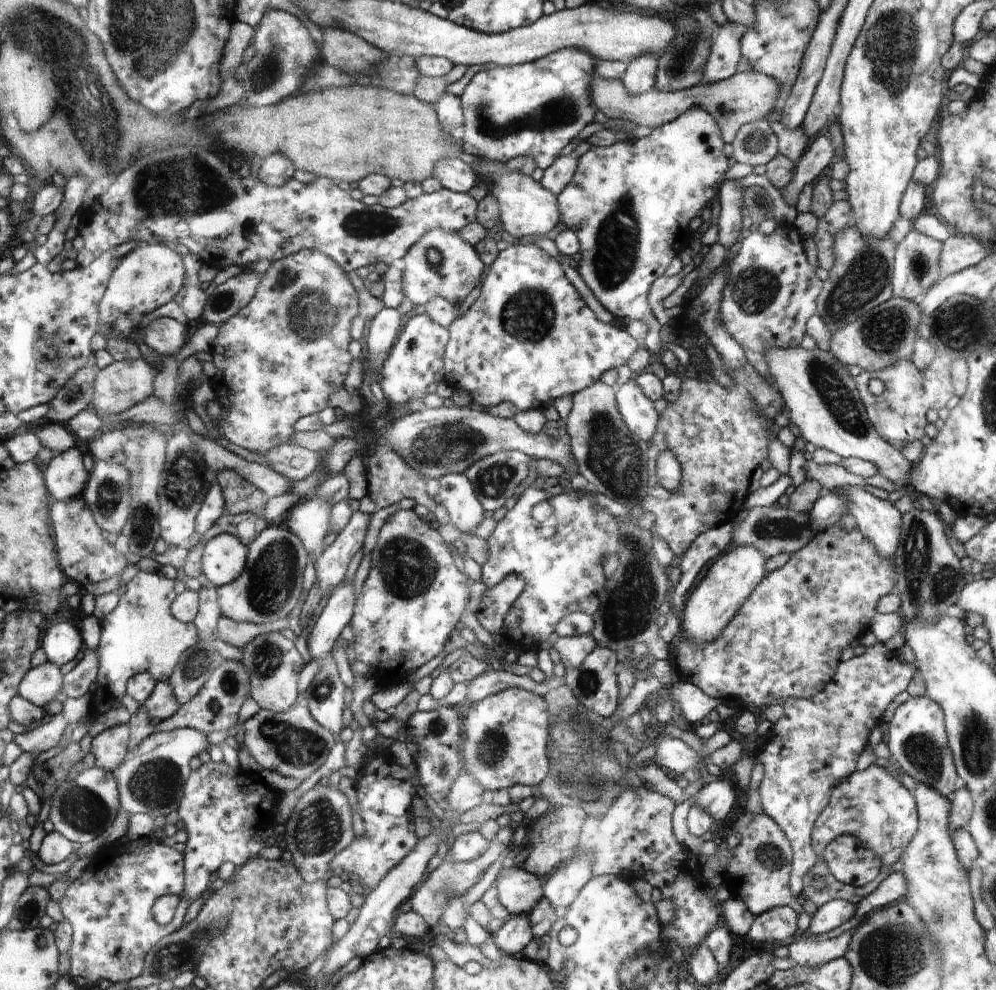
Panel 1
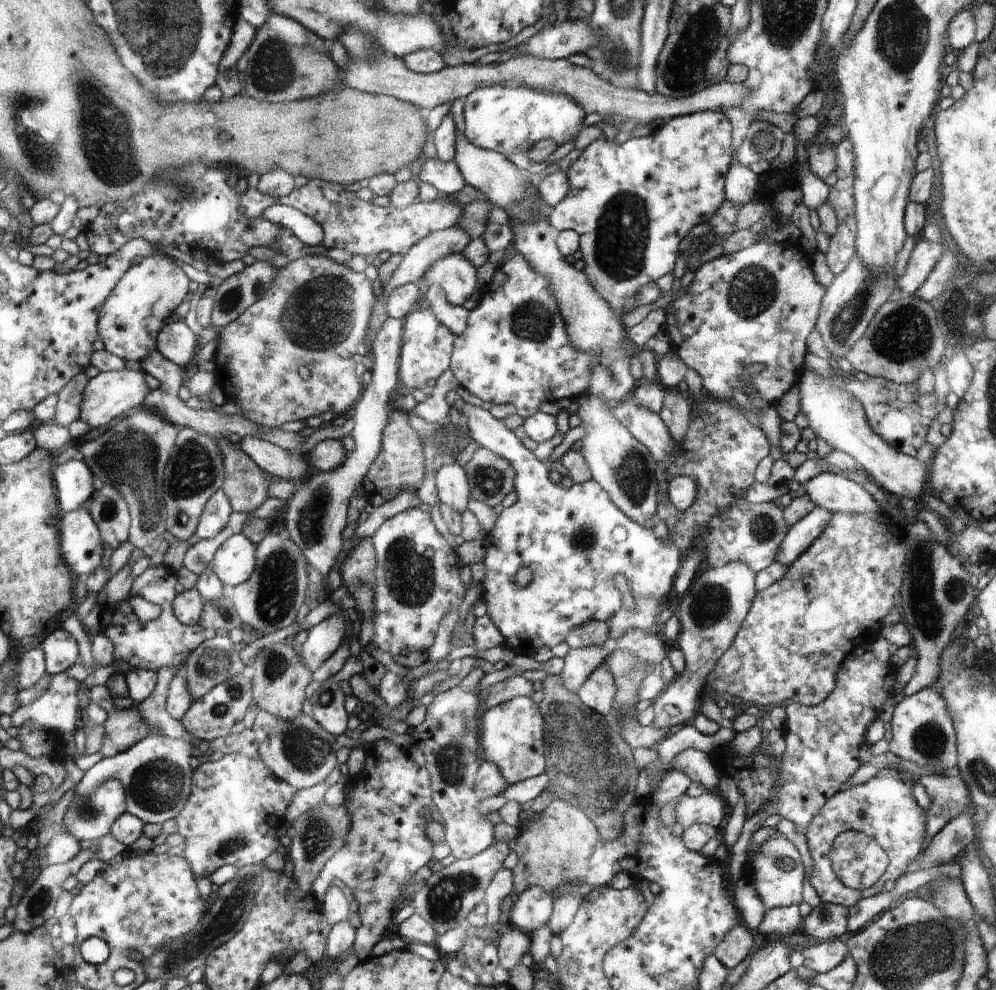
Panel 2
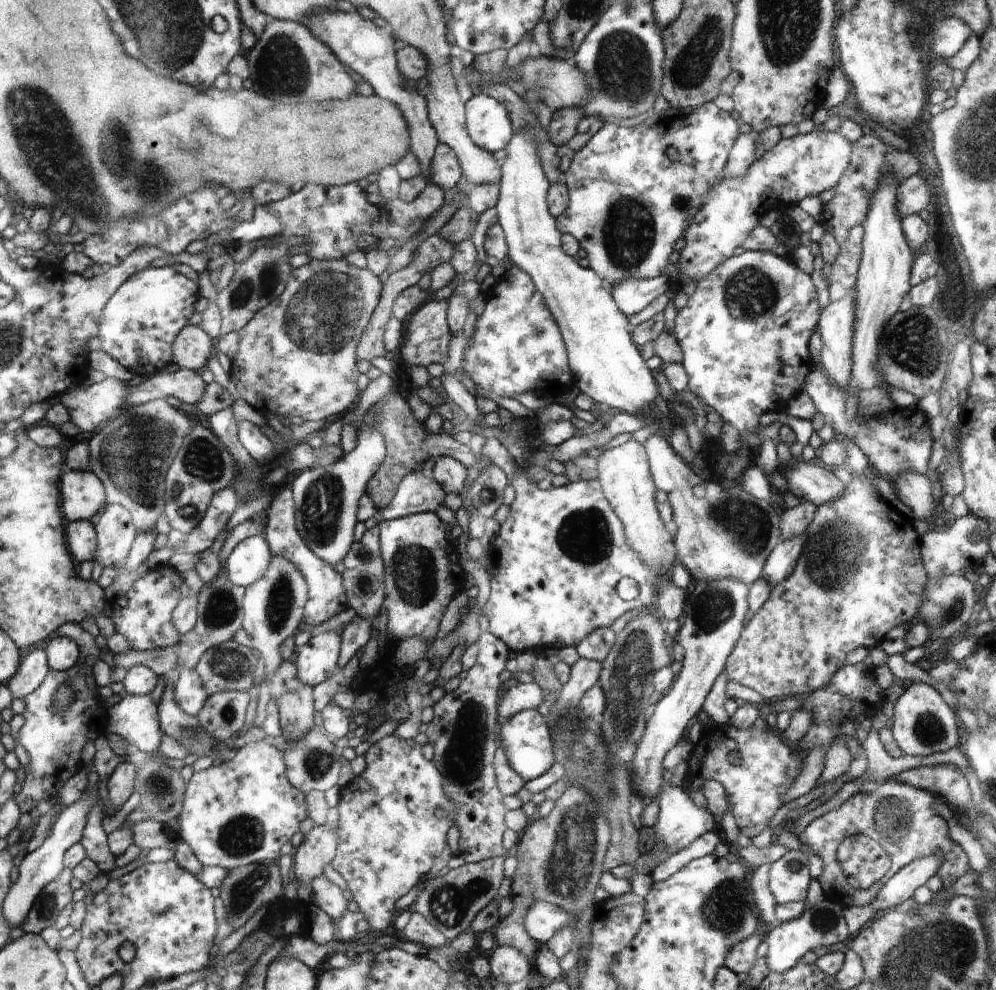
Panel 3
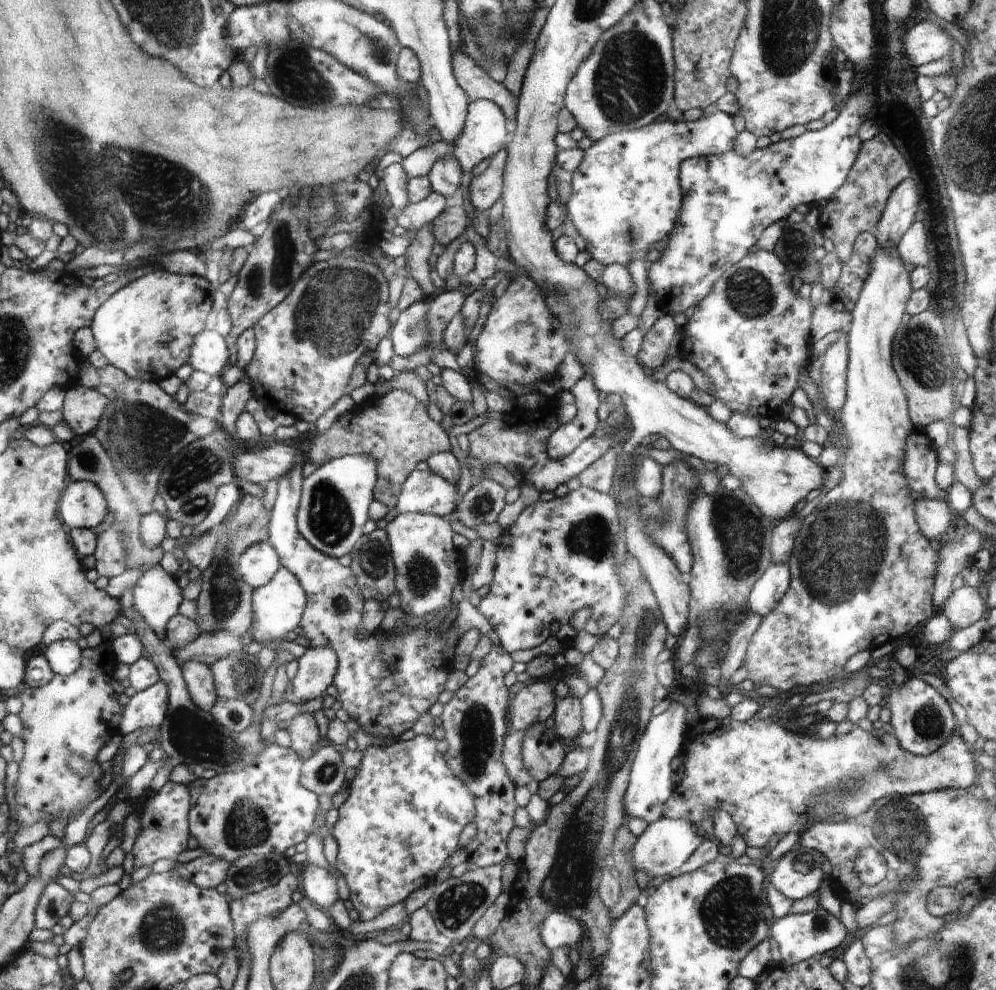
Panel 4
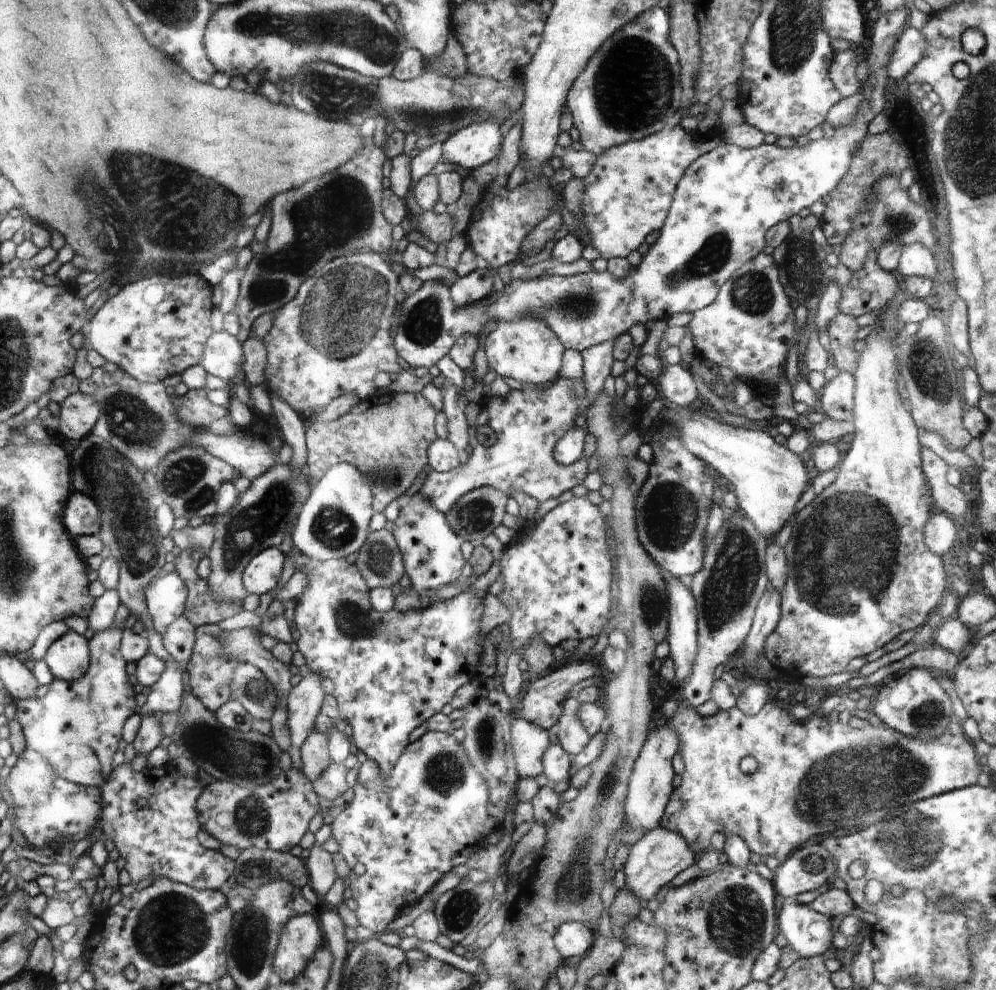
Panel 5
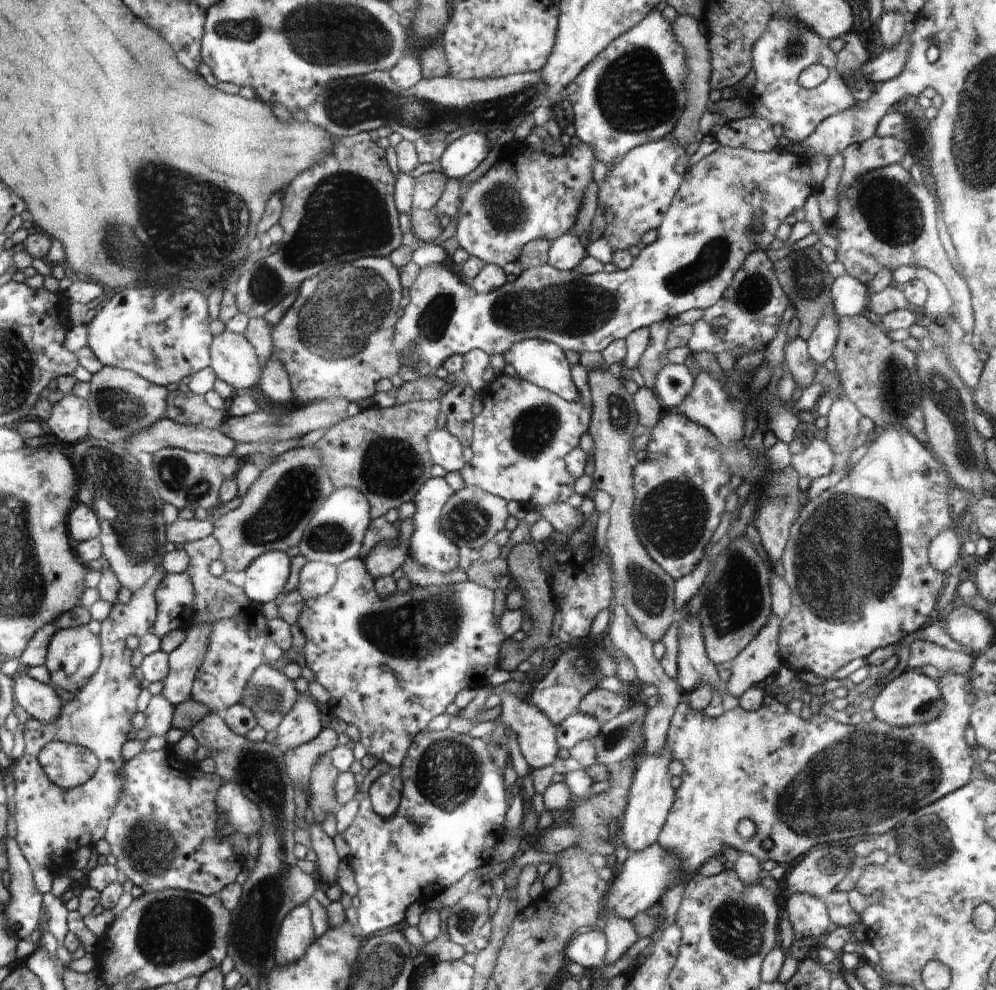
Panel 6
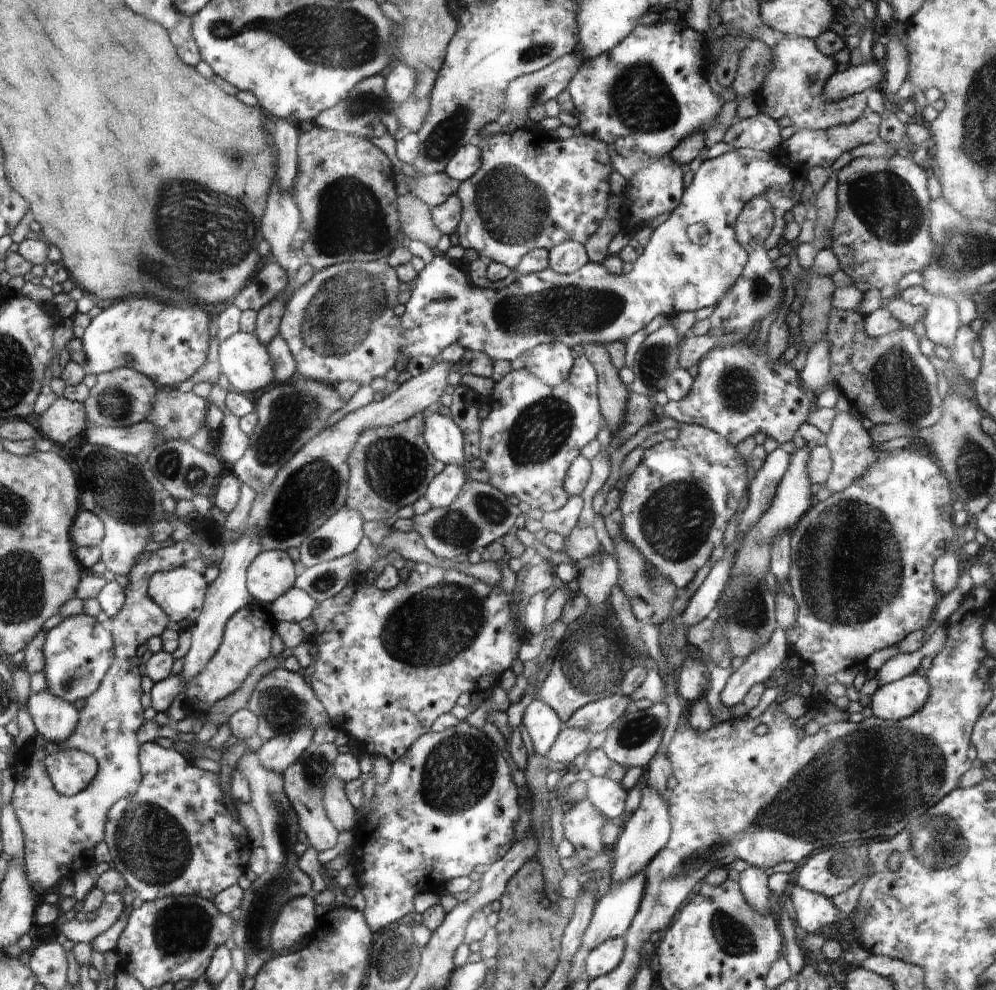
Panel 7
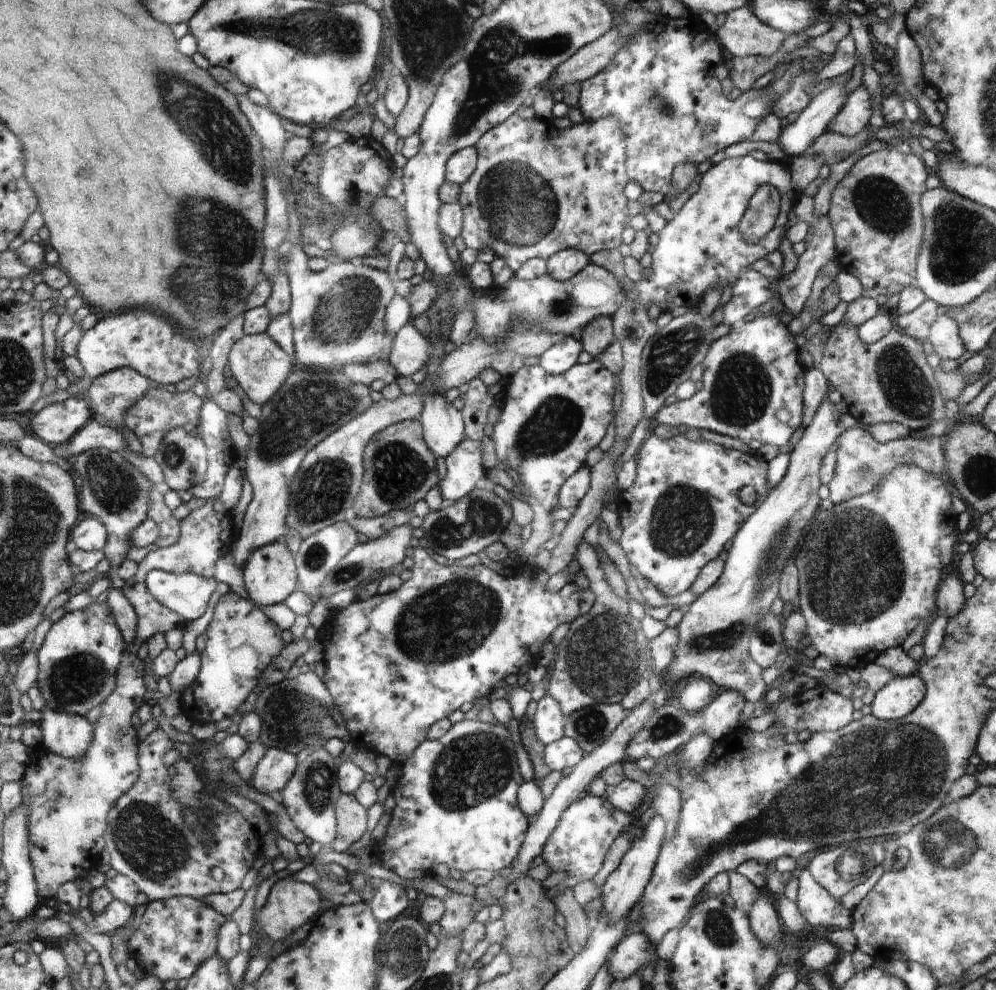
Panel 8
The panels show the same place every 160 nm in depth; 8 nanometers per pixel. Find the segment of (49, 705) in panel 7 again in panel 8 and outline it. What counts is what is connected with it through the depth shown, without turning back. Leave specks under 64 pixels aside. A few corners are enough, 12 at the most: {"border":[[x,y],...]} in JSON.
{"border":[[42,710],[41,746],[79,759],[93,744],[80,715]]}

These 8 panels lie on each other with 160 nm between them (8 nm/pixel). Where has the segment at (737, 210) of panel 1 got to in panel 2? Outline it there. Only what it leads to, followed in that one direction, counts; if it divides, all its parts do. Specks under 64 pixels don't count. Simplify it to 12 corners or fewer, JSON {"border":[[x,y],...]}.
{"border":[[734,161],[724,178],[725,200],[754,200],[759,178]]}

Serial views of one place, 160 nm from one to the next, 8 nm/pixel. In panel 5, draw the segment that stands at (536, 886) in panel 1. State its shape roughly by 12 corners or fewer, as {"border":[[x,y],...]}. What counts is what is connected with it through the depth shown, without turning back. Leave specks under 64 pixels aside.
{"border":[[562,923],[554,935],[566,958],[582,960],[596,932],[584,923]]}

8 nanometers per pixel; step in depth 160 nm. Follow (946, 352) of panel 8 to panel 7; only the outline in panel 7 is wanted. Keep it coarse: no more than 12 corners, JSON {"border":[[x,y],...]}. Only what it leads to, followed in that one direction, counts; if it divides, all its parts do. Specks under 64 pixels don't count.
{"border":[[930,295],[924,336],[949,349],[959,338],[957,304]]}

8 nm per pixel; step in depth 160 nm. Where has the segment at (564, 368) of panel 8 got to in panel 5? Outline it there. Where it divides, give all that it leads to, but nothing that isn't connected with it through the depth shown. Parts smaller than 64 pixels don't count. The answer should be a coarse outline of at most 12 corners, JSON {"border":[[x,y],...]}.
{"border":[[541,320],[498,321],[489,367],[525,386],[558,376],[565,345]]}

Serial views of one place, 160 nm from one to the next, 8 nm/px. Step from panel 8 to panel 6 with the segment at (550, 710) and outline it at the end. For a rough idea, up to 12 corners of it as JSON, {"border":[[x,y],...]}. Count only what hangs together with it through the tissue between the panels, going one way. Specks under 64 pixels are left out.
{"border":[[502,696],[498,720],[468,732],[485,738],[500,727],[516,733],[530,768],[552,765],[558,756],[553,721],[534,703]]}

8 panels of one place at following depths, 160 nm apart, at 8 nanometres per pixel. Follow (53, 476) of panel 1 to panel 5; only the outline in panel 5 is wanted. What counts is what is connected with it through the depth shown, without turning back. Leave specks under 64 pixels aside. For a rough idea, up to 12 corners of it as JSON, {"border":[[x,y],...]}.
{"border":[[72,494],[66,526],[74,536],[100,534],[98,506]]}

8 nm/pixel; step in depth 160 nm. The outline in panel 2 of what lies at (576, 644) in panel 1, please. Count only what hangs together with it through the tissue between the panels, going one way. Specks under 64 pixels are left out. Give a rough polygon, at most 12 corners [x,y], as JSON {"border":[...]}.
{"border":[[613,646],[570,648],[560,675],[577,693],[605,662]]}

